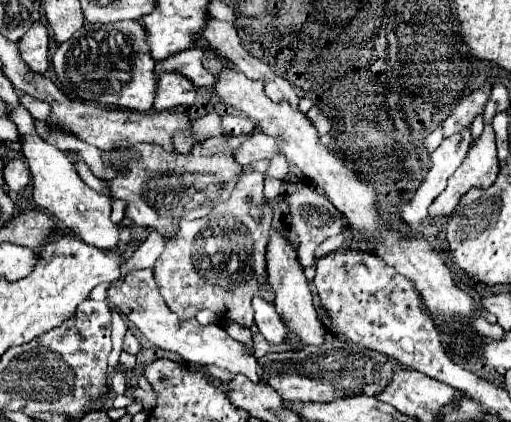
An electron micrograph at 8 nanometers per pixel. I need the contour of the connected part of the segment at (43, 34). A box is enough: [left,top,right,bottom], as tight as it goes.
[17,22,49,74]

